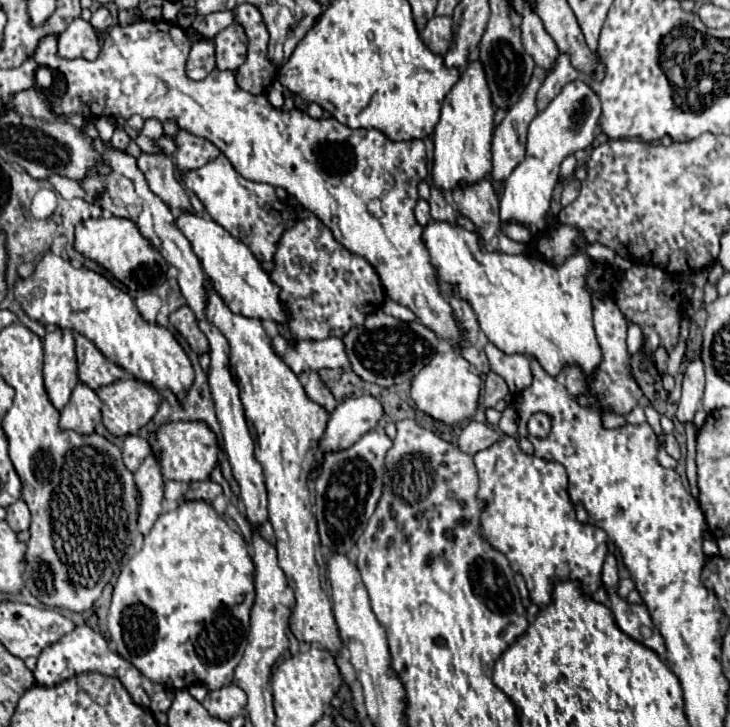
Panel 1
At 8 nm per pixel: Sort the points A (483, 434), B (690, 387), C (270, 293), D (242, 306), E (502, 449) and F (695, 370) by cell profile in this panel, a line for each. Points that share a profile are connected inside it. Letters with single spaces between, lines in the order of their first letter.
A
B F
C D
E

